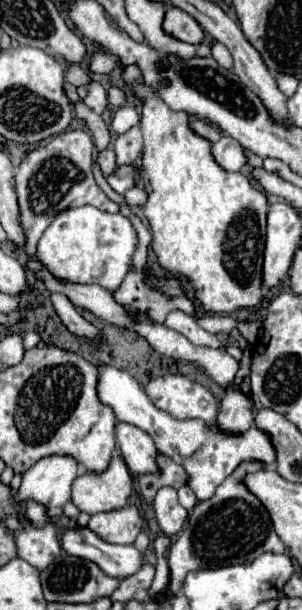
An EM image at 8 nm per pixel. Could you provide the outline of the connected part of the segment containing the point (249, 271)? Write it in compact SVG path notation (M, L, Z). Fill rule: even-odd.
M138 65L124 67L124 83L132 95L142 101L142 133L144 133L144 157L142 157L142 183L148 193L144 215L152 229L152 249L158 263L170 271L186 275L196 287L196 297L206 311L230 313L240 307L252 307L262 297L262 253L266 241L266 193L254 189L250 179L242 173L228 173L216 165L212 157L212 143L190 129L188 113L170 109L156 89L144 85Z

